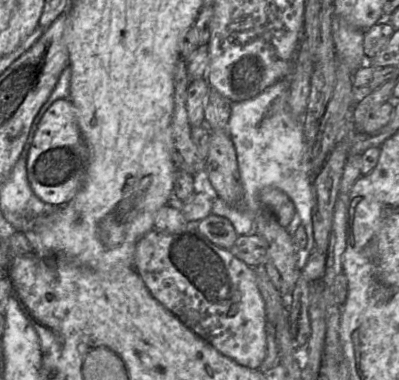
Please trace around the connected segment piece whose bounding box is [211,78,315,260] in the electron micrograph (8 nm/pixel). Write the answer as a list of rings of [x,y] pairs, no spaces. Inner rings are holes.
[[[282,78],[255,97],[231,104],[227,132],[236,151],[243,197],[241,201],[233,205],[215,197],[211,214],[228,219],[238,236],[253,234],[255,233],[254,220],[263,208],[258,200],[259,191],[266,187],[277,188],[292,201],[300,223],[306,231],[307,245],[303,251],[300,251],[303,259],[306,260],[315,250],[310,148],[304,138],[303,120],[293,115],[289,105],[289,96],[289,79]]]

